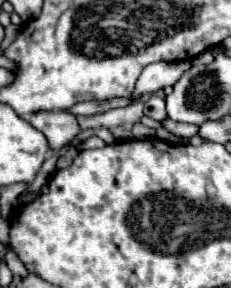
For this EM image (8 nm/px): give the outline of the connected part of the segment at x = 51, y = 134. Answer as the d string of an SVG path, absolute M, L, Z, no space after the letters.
M41 111L41 113L31 113L25 119L47 137L51 149L55 151L67 145L81 131L77 117L69 111Z

